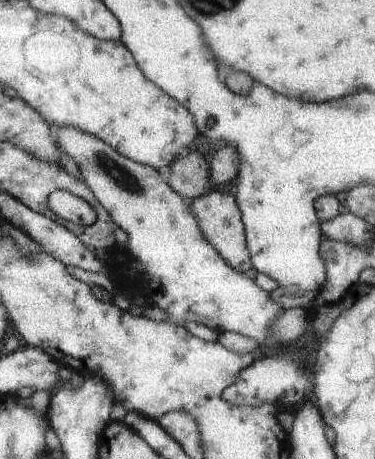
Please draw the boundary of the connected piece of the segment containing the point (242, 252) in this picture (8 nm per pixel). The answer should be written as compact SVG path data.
M214 187L205 195L191 201L189 210L197 220L198 228L202 231L203 237L213 246L213 249L217 250L223 261L242 274L253 269L242 213L233 196L222 194Z

